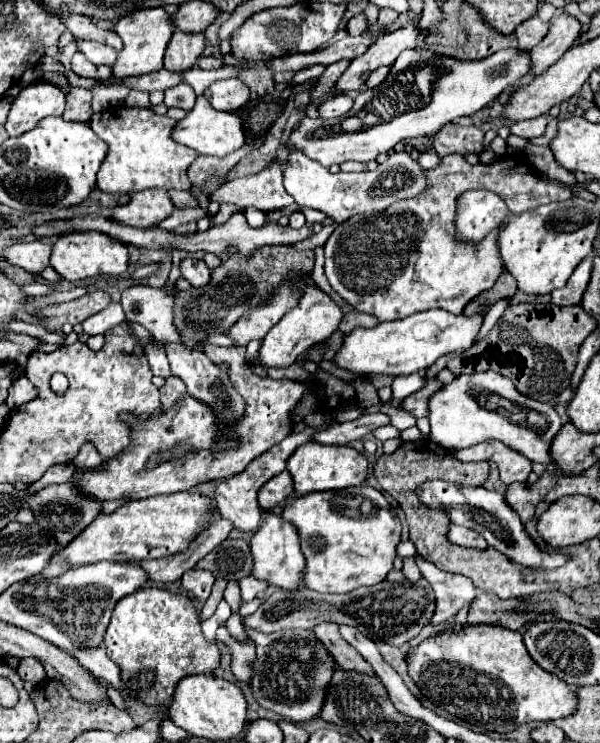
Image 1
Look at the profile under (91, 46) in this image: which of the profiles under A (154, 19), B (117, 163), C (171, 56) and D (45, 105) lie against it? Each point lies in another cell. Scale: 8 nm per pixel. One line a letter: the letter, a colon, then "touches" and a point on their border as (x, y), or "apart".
A: touches (115, 59)
B: apart
C: apart
D: apart

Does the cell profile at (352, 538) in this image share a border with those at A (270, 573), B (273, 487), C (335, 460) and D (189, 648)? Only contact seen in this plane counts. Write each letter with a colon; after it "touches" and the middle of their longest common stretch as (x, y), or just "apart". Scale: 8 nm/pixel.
A: touches (299, 544)
B: touches (288, 498)
C: touches (329, 489)
D: apart

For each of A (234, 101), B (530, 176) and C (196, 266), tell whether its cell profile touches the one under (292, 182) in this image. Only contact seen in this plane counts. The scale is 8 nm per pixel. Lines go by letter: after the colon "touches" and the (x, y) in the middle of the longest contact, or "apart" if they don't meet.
A: apart
B: touches (389, 205)
C: apart

